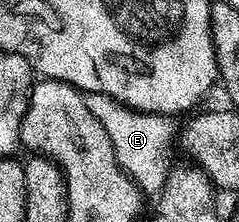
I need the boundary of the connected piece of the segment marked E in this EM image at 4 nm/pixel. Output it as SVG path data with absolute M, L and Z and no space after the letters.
M91 94L86 97L89 110L99 119L113 146L116 162L124 174L135 185L140 193L163 191L163 183L167 180L169 163L163 157L163 151L172 147L177 136L176 121L170 116L132 112L124 104L118 104L112 96Z

